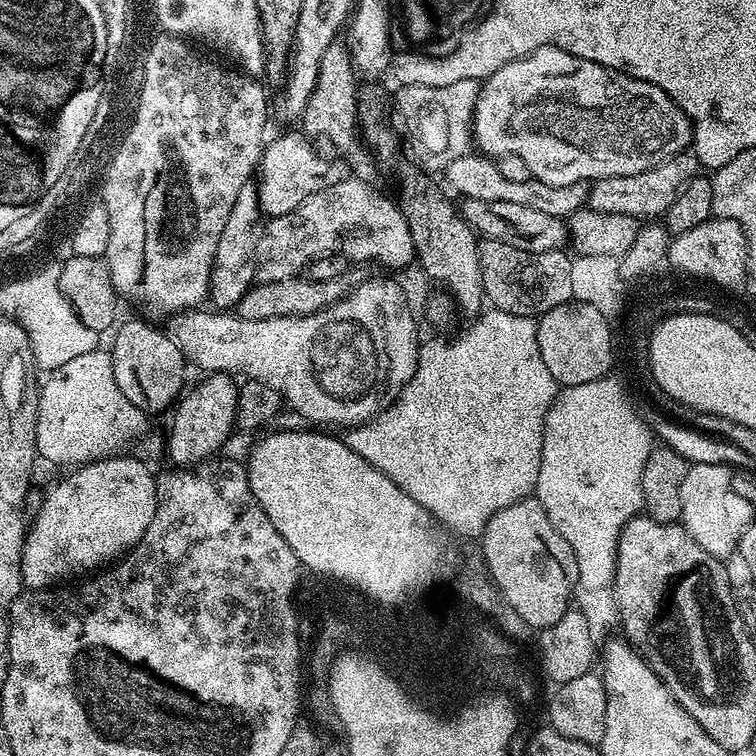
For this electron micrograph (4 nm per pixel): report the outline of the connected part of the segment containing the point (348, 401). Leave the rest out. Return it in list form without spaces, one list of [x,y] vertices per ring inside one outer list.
[[[361,279],[360,283],[340,299],[337,304],[331,304],[329,308],[324,308],[320,312],[315,312],[309,316],[287,316],[286,318],[266,318],[265,320],[243,320],[241,316],[235,314],[225,314],[223,311],[216,310],[212,312],[200,312],[204,310],[185,310],[175,317],[176,325],[170,328],[171,335],[174,337],[180,349],[183,350],[185,357],[192,360],[200,368],[205,368],[205,373],[227,372],[237,374],[241,372],[241,377],[250,380],[261,380],[266,382],[266,386],[274,386],[278,394],[282,397],[283,403],[289,409],[302,414],[313,425],[324,426],[320,424],[337,424],[340,430],[354,428],[357,425],[369,421],[372,417],[379,415],[384,409],[390,407],[398,399],[400,391],[411,380],[416,370],[416,359],[418,351],[418,341],[416,342],[416,322],[417,317],[413,315],[410,307],[407,305],[406,298],[395,279],[391,280],[368,280]]]

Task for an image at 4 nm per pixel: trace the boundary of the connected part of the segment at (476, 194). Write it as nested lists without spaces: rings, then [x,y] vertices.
[[[469,154],[454,158],[442,173],[443,179],[448,179],[448,184],[464,200],[481,200],[490,202],[518,202],[522,206],[534,206],[534,210],[542,210],[542,214],[550,214],[567,218],[579,208],[588,203],[587,183],[581,182],[570,186],[550,186],[546,182],[535,178],[526,182],[510,182],[510,178],[502,178],[496,169],[496,160],[483,154]]]

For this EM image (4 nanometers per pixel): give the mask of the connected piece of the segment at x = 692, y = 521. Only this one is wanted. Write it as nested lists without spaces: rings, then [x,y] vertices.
[[[693,464],[682,482],[682,510],[680,520],[684,528],[706,550],[706,554],[728,558],[740,547],[742,534],[754,522],[754,506],[742,494],[738,494],[733,469],[726,464]]]

